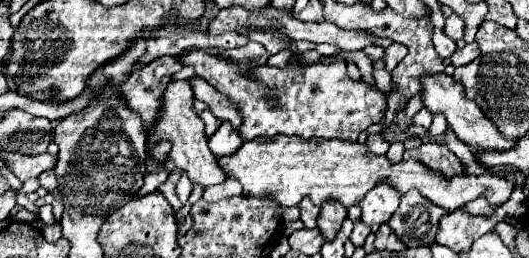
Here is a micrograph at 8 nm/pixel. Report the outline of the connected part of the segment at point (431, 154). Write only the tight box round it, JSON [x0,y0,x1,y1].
[405,142,463,178]

